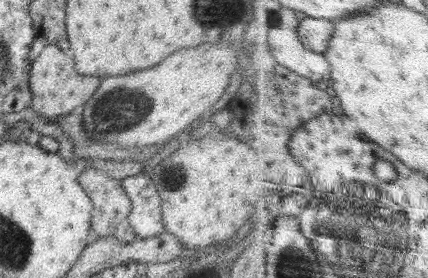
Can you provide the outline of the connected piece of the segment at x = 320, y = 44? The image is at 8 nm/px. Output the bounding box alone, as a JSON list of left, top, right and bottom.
[299,16,337,53]

